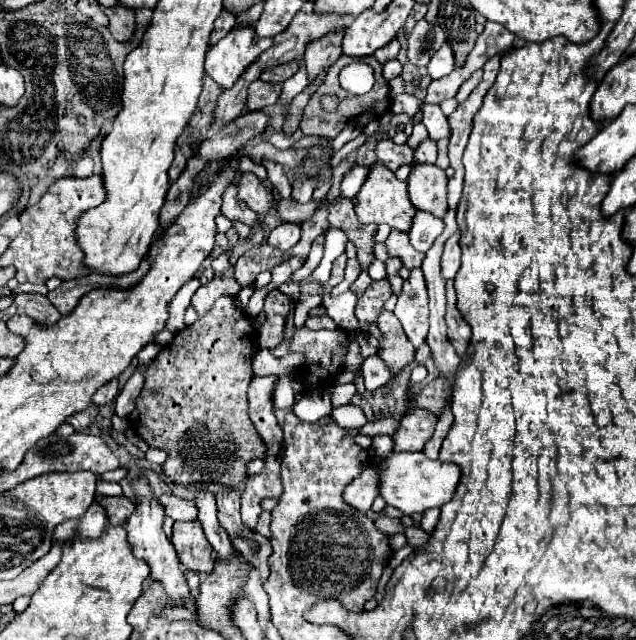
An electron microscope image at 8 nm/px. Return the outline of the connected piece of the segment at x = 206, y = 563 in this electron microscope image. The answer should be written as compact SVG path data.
M176 521L170 541L184 569L196 571L196 573L212 571L216 563L214 549L210 549L210 543L206 541L206 535L202 533L202 527L198 525L198 521L188 521L188 523Z

